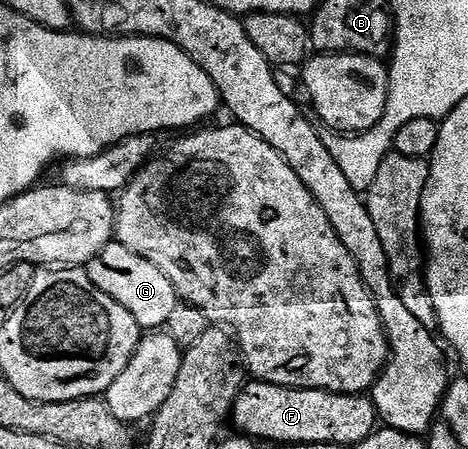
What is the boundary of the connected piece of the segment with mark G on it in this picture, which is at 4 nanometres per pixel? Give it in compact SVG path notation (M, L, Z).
M112 240L101 252L87 262L89 279L93 279L93 287L105 291L109 299L121 303L133 319L137 319L140 330L159 331L166 326L173 307L180 305L179 294L175 292L173 283L169 283L166 275L149 259L137 255L137 251L129 251L120 241Z

